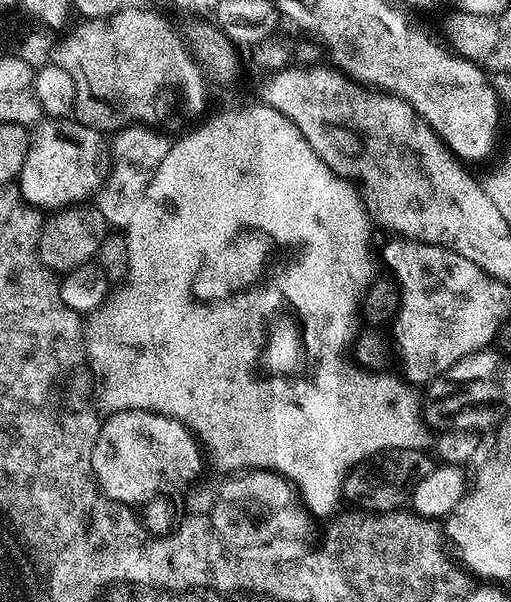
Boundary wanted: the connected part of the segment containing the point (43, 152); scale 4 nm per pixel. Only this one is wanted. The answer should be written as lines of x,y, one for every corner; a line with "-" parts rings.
44,119
35,126
30,151
18,178
25,201
42,211
55,211
85,202
101,188
100,137
92,128
79,119

